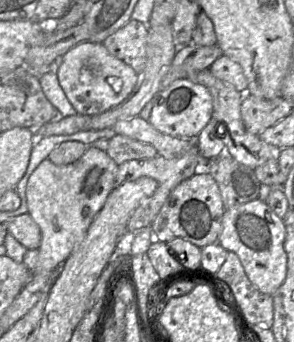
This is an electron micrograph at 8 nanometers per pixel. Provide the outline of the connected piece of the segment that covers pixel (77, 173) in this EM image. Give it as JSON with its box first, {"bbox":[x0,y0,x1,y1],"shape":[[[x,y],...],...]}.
{"bbox":[26,146,118,275],"shape":[[[88,146],[82,157],[71,164],[55,165],[46,158],[37,166],[29,177],[26,186],[28,213],[38,225],[41,232],[38,261],[36,267],[30,270],[32,275],[51,274],[54,269],[64,264],[74,248],[83,241],[95,216],[102,209],[108,195],[115,188],[117,169],[118,165],[106,151],[92,146]]]}

